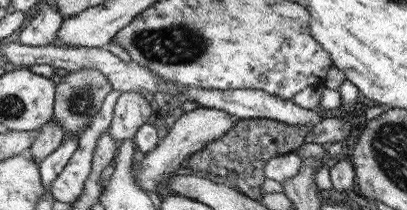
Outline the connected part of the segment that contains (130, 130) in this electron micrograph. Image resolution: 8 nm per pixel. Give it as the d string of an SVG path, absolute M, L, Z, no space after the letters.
M123 92L114 107L113 120L109 126L109 135L117 143L132 139L137 130L154 115L150 97L140 92Z

